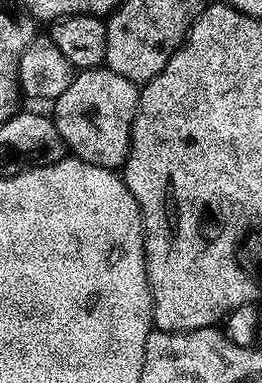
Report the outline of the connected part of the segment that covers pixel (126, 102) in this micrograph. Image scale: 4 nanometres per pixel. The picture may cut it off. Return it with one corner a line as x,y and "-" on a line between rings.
105,65
79,71
72,78
69,89
53,100
53,118
61,137
67,142
68,152
86,163
122,168
131,147
131,126
135,110
139,108
139,93
140,88
133,81
113,73

